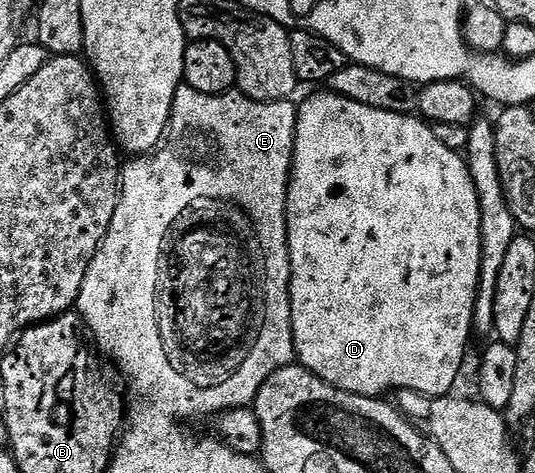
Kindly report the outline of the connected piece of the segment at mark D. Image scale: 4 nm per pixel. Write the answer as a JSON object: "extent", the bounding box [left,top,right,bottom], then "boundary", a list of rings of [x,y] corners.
{"extent":[287,91,481,399],"boundary":[[[324,91],[307,97],[297,109],[297,123],[295,124],[295,154],[291,160],[291,183],[287,187],[287,250],[291,260],[291,310],[293,311],[293,339],[295,340],[295,355],[298,364],[317,375],[325,383],[337,387],[341,391],[356,393],[362,397],[382,398],[383,393],[390,389],[408,389],[411,393],[420,393],[426,399],[446,397],[452,392],[455,380],[463,369],[463,360],[467,357],[467,344],[473,338],[475,327],[475,304],[479,290],[479,276],[481,275],[481,207],[477,203],[477,191],[471,186],[471,176],[465,167],[462,156],[459,157],[446,145],[446,140],[428,122],[415,115],[405,113],[376,113],[373,107],[365,107],[365,103],[353,103],[353,99],[345,99],[341,95]]]}

